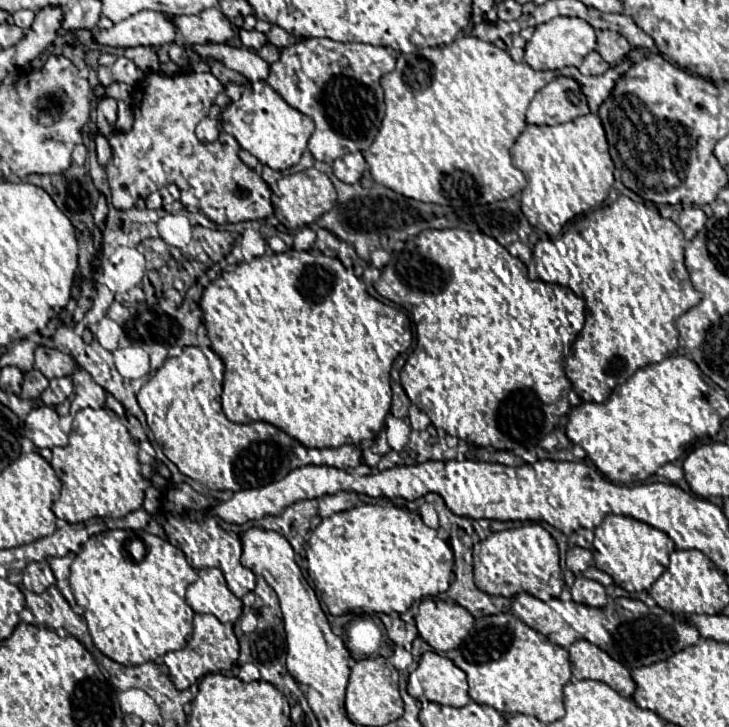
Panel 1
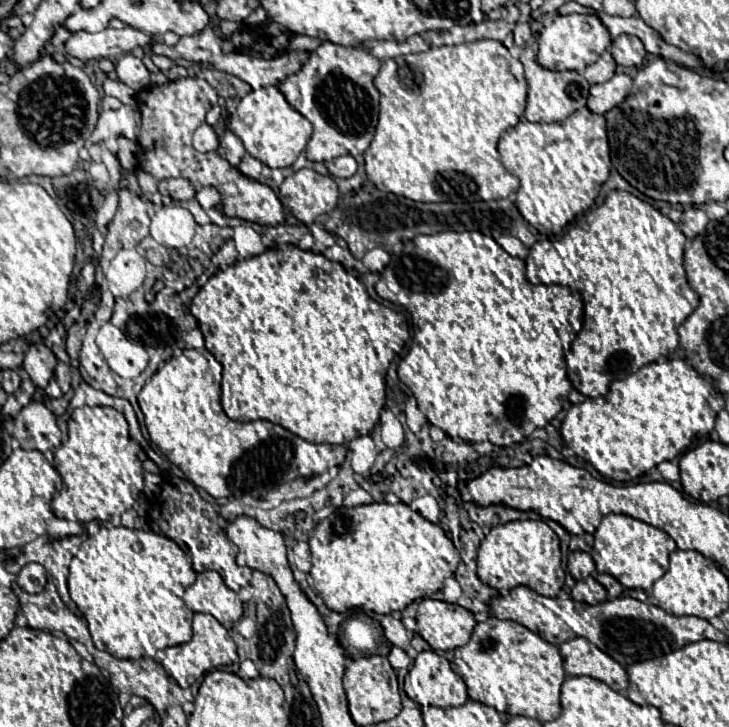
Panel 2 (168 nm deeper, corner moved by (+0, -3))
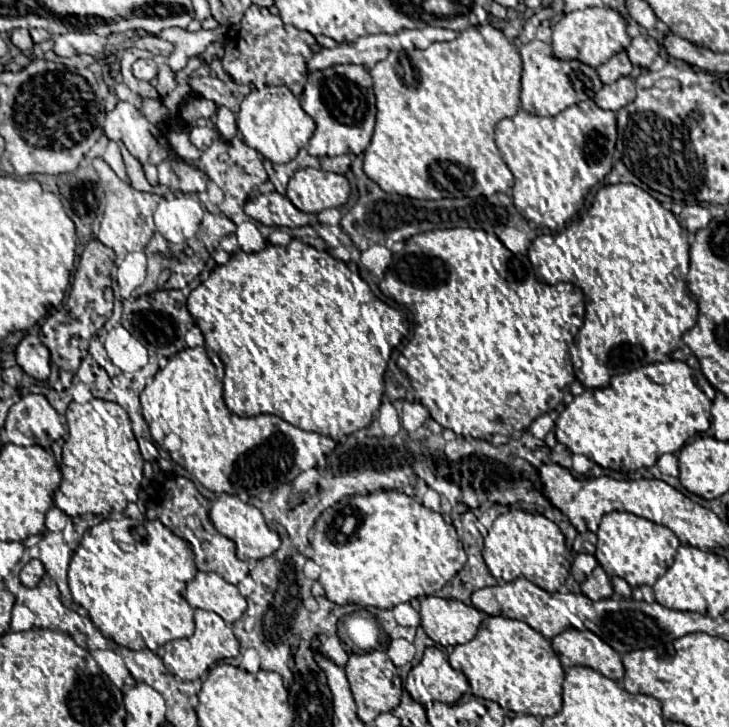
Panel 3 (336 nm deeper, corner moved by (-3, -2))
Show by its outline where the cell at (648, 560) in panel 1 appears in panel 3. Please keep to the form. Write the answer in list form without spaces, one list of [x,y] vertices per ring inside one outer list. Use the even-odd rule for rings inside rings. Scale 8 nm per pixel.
[[[629,512],[605,514],[599,524],[597,538],[597,562],[609,576],[619,576],[627,580],[629,586],[653,586],[673,564],[673,558],[679,548],[679,540],[669,528]]]

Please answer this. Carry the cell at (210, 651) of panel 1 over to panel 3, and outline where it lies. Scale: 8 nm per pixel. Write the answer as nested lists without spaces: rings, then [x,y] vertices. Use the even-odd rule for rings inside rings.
[[[195,610],[195,634],[191,638],[183,638],[183,640],[171,640],[165,644],[165,656],[163,662],[167,666],[167,670],[175,676],[179,676],[181,680],[195,680],[201,678],[213,664],[217,664],[219,660],[225,658],[235,658],[239,656],[239,642],[233,636],[233,630],[227,622],[223,622],[221,616],[217,616],[215,612],[209,610]]]

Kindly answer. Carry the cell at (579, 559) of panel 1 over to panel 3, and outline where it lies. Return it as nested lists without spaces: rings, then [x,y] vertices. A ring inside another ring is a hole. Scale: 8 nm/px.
[[[577,554],[571,564],[571,574],[577,582],[583,582],[593,572],[595,566],[597,566],[597,558],[593,554]]]

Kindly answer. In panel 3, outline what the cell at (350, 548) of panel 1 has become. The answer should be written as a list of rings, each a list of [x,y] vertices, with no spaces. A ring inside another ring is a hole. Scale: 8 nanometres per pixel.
[[[377,492],[365,496],[349,496],[325,510],[311,540],[313,562],[321,566],[319,584],[335,604],[359,604],[391,610],[401,602],[431,596],[439,592],[467,562],[467,554],[457,538],[453,524],[447,524],[441,514],[427,510],[421,502],[399,492]]]

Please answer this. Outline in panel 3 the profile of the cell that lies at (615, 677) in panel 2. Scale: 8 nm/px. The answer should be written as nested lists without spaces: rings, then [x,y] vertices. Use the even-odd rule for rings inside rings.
[[[569,628],[557,634],[551,640],[551,644],[565,668],[587,666],[615,682],[623,680],[625,668],[623,668],[621,656],[593,632],[589,630],[581,632],[581,630]]]

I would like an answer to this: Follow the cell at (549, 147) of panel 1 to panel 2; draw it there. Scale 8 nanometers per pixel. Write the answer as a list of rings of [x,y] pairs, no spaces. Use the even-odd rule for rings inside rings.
[[[588,107],[574,111],[564,123],[530,123],[520,119],[518,125],[506,129],[498,141],[500,161],[508,173],[520,179],[520,189],[516,191],[516,207],[522,217],[534,225],[540,233],[546,235],[562,234],[566,225],[582,211],[590,209],[596,201],[600,185],[610,175],[610,151],[606,137],[606,119],[604,115],[592,113]]]

